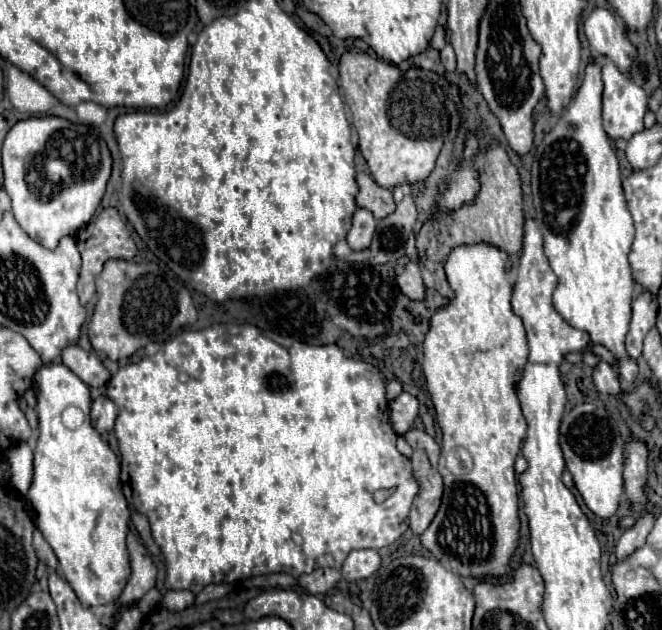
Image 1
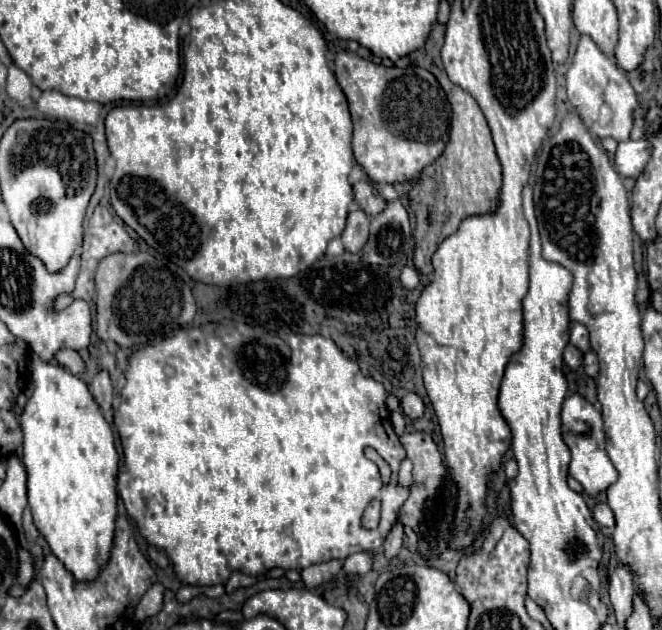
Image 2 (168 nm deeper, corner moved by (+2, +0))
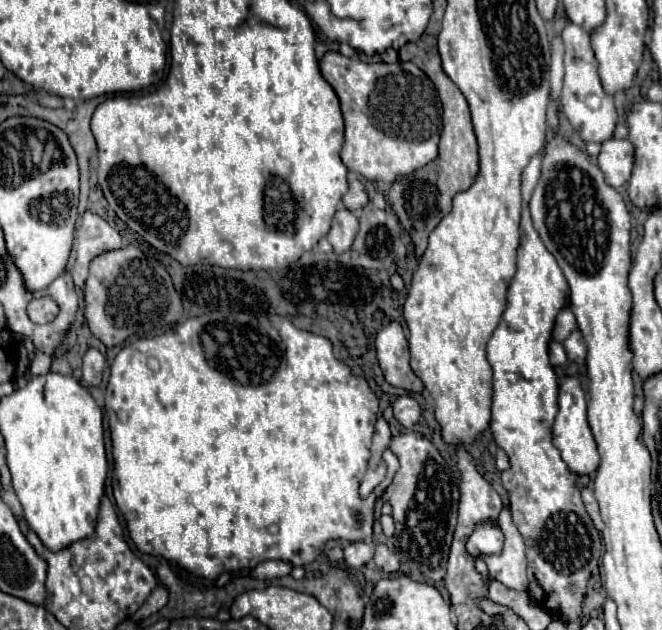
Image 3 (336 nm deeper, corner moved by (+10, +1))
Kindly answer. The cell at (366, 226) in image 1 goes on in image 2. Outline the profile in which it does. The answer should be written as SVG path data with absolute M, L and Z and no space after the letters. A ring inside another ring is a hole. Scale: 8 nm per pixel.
M363 210L349 212L347 226L341 234L341 242L347 252L361 252L369 238L369 216Z

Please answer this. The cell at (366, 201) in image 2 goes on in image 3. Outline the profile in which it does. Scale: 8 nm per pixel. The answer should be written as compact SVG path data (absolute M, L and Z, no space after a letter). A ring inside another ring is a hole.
M351 181L351 183L349 183L349 191L343 195L343 205L345 205L349 211L357 211L357 209L365 207L367 201L369 201L369 197L367 197L365 185L363 185L361 181Z

